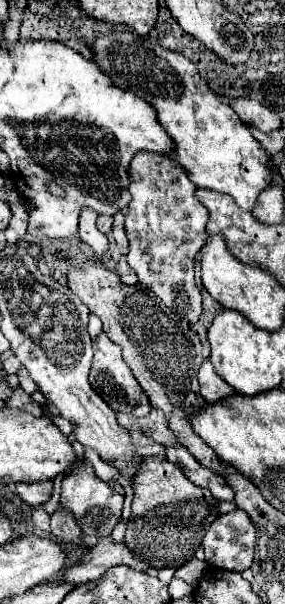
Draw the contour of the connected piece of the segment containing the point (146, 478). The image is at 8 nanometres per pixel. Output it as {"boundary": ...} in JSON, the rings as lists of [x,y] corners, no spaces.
{"boundary":[[[146,457],[142,461],[142,471],[132,485],[132,517],[124,543],[156,569],[182,567],[194,559],[196,549],[202,545],[206,527],[220,515],[216,511],[216,497],[208,489],[196,487],[176,463],[162,457]]]}

